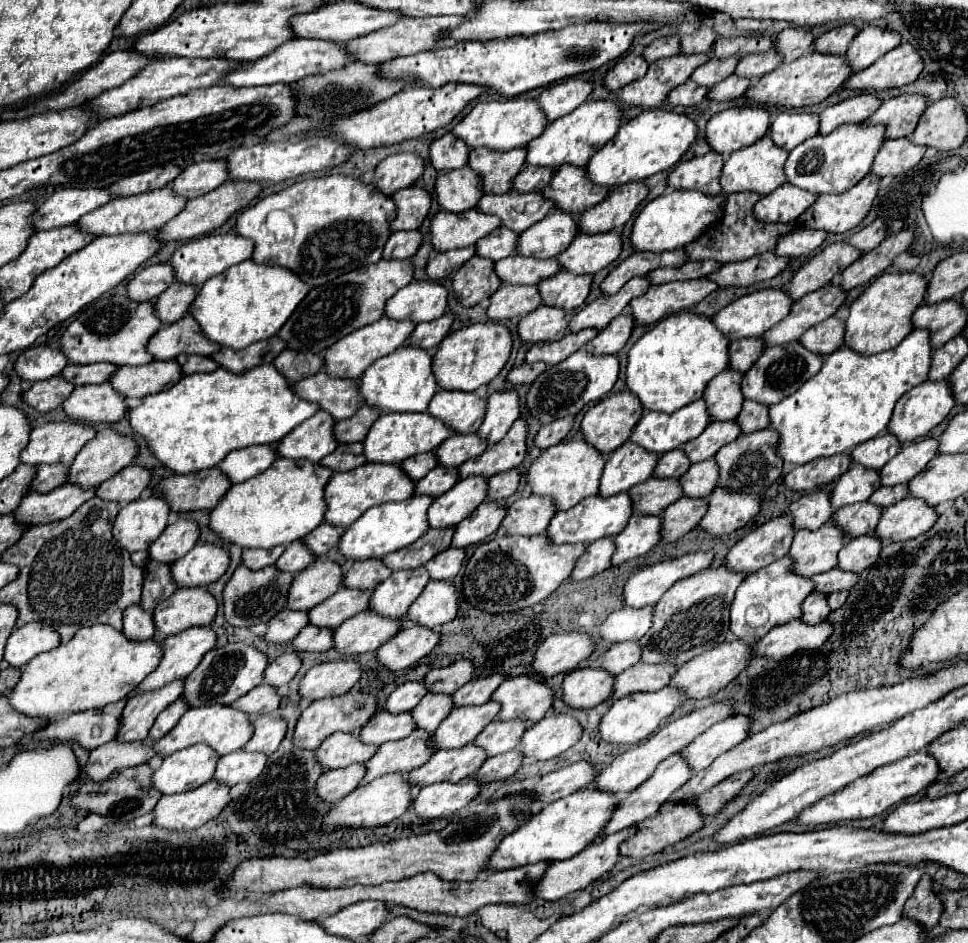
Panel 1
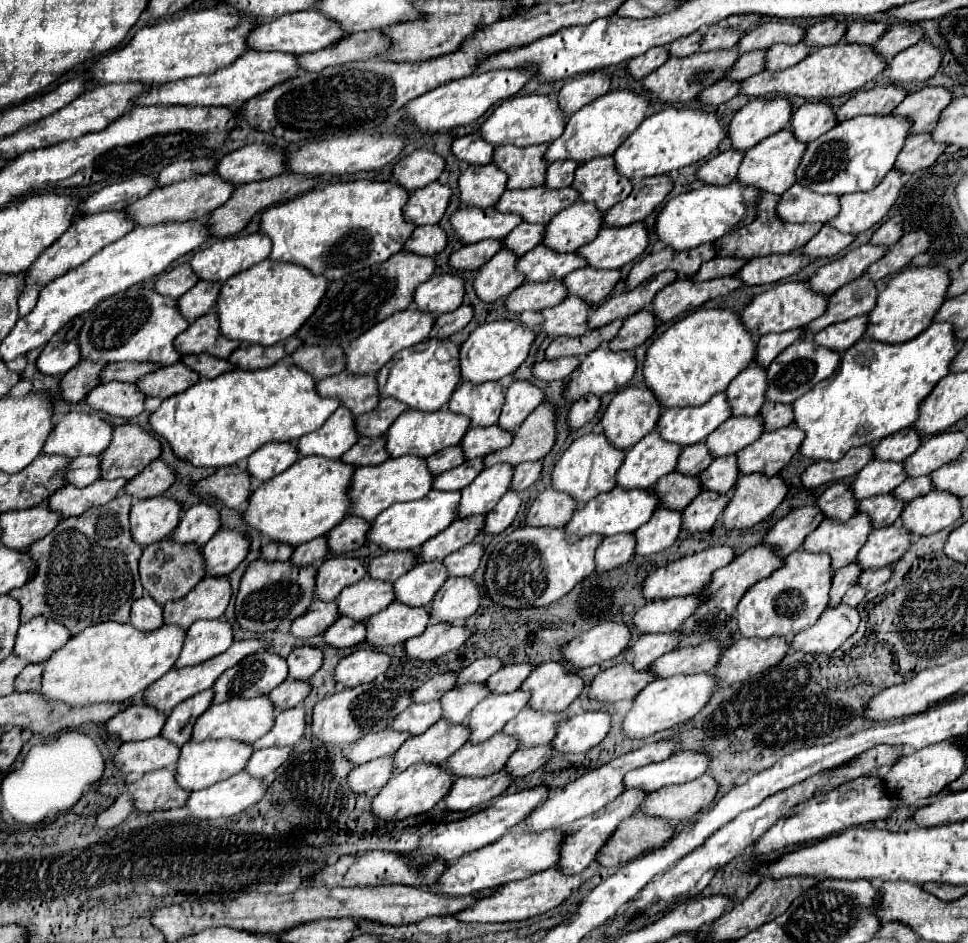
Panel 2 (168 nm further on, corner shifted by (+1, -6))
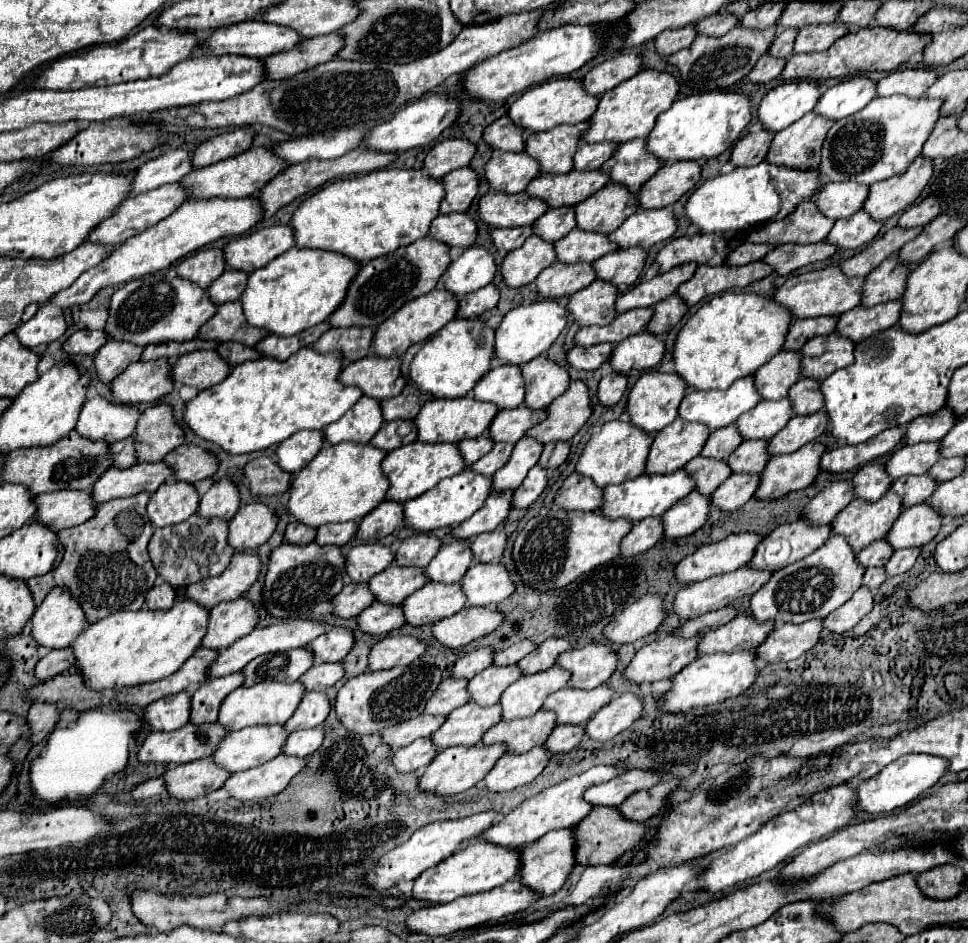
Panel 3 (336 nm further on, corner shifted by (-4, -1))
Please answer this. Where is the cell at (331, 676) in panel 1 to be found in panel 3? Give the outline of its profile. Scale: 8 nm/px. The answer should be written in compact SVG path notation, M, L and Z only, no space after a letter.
M386 636L368 654L370 670L388 670L416 660L426 650L426 644L414 636Z

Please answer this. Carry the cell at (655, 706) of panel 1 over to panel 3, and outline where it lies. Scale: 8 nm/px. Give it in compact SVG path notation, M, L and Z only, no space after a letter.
M732 652L732 654L720 654L720 656L700 656L694 662L690 662L686 668L682 668L676 676L672 676L670 690L658 700L660 712L688 712L696 706L708 706L716 704L720 700L738 696L756 680L756 666L754 666L754 654L752 652Z

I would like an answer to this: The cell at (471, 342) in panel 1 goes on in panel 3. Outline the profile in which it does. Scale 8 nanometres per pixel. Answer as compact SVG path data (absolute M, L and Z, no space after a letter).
M550 300L524 304L524 306L518 306L518 308L510 310L502 318L500 326L494 332L494 338L496 338L494 358L500 364L514 364L514 366L522 366L522 364L534 360L534 358L538 358L558 338L558 334L566 326L566 316L568 316L566 308L560 306L558 302L550 302Z

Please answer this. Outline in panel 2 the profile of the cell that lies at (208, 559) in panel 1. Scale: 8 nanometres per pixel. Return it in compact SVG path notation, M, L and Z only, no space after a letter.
M221 529L203 547L207 575L223 577L229 575L249 553L249 537L237 529Z

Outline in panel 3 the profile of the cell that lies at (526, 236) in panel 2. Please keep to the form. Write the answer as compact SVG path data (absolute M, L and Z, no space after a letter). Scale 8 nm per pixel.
M552 208L532 224L532 232L550 244L566 236L572 228L576 228L574 208Z

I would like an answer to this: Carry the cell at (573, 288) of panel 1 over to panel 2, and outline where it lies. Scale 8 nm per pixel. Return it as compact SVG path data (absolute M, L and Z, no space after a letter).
M583 267L569 273L563 281L571 295L577 295L587 303L591 301L591 305L597 305L615 289L619 279L621 279L621 271Z

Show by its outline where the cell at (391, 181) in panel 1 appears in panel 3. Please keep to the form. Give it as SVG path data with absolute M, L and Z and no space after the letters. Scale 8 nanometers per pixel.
M446 140L436 144L424 158L424 168L430 178L440 180L452 170L458 170L462 166L468 166L468 162L474 156L476 146L468 140Z

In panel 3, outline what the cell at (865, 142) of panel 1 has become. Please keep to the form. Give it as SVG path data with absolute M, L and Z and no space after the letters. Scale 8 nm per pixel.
M888 96L874 98L854 116L846 116L828 130L822 144L822 160L818 166L820 178L826 182L858 182L874 184L890 176L902 174L920 154L938 120L940 100Z

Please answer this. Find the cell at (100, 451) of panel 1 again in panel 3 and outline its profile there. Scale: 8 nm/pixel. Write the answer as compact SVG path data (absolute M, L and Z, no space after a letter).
M150 406L140 414L134 432L136 462L160 462L182 442L184 436L172 418L170 406Z

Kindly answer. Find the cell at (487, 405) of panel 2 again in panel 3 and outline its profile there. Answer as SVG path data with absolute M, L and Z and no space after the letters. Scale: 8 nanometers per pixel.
M510 364L496 366L476 382L472 394L474 400L490 402L498 406L498 410L518 408L524 402L522 372Z

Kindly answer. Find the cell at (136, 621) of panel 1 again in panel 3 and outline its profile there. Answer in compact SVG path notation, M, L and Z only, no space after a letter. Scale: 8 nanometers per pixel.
M158 582L146 594L144 606L148 610L170 610L174 606L174 602L176 602L176 590L170 588L170 584L166 584L166 582Z

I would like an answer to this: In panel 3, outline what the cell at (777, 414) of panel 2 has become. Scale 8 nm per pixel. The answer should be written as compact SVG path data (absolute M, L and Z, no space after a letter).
M798 380L788 392L788 400L792 402L794 414L808 416L808 414L818 412L824 404L820 400L820 382L816 382L816 380Z

